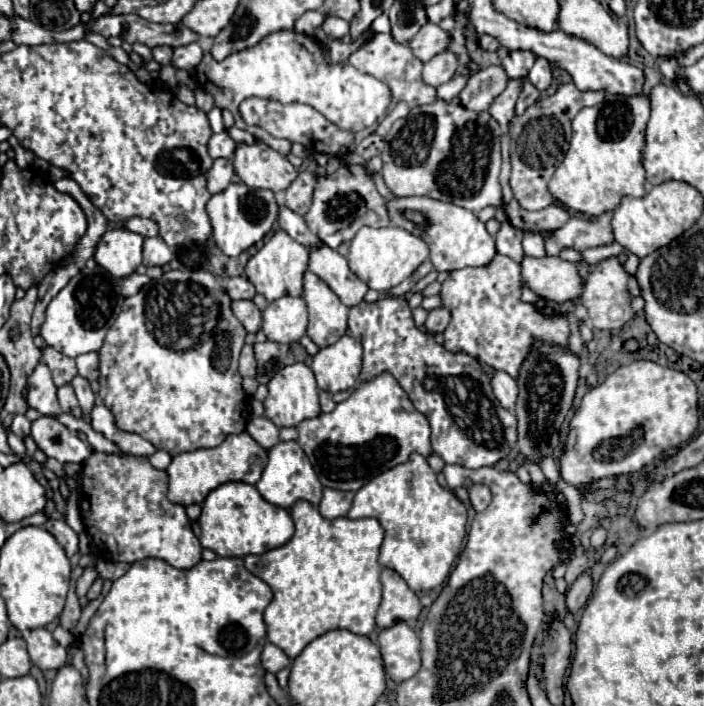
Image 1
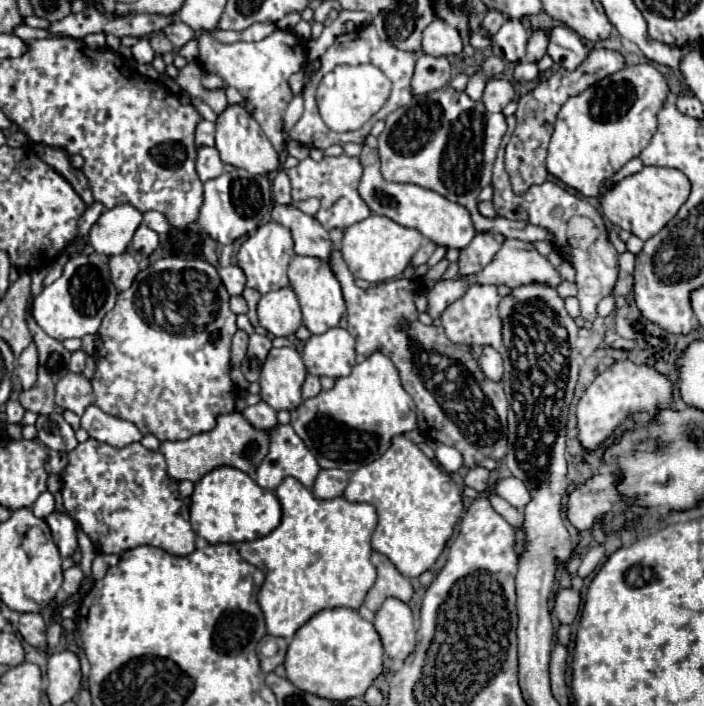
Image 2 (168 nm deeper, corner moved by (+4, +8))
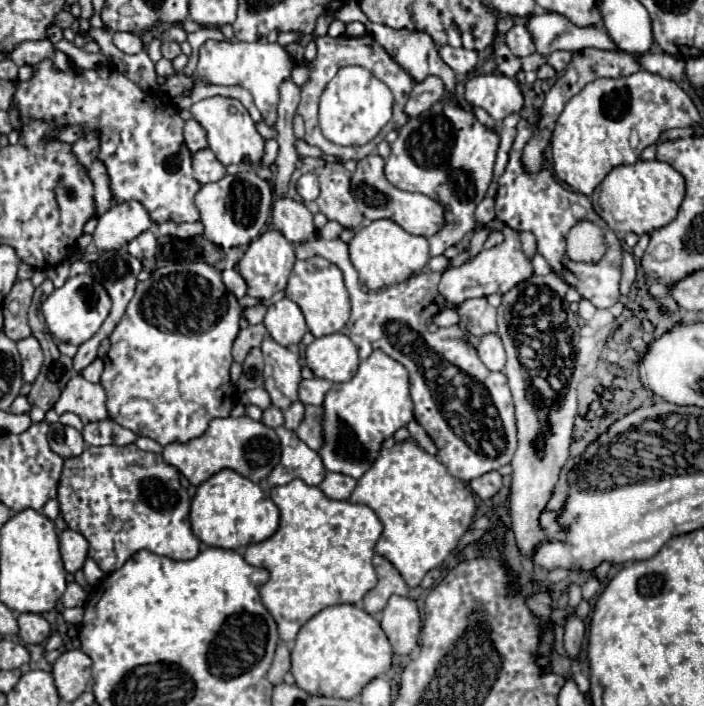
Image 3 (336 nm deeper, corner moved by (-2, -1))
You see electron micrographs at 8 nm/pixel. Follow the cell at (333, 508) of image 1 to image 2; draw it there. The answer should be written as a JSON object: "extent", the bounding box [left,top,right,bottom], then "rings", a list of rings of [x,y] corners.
{"extent":[311,469,349,499],"rings":[[[321,469],[311,491],[317,499],[335,499],[343,495],[347,483],[349,483],[349,473],[337,469]]]}

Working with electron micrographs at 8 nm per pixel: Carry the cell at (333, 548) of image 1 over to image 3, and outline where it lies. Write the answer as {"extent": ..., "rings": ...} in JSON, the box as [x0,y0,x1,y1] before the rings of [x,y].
{"extent":[245,480,383,640],"rings":[[[303,480],[275,486],[269,496],[279,506],[279,528],[267,540],[249,544],[245,560],[269,570],[269,580],[259,592],[261,600],[279,626],[279,638],[295,640],[299,628],[319,610],[331,604],[357,604],[375,586],[371,560],[383,524],[371,508],[331,500]]]}

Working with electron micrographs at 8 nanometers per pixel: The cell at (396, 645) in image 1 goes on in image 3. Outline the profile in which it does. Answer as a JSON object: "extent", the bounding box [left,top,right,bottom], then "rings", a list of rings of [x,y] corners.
{"extent":[379,596,421,654],"rings":[[[391,596],[379,614],[379,624],[397,654],[411,654],[419,642],[421,616],[409,596]]]}

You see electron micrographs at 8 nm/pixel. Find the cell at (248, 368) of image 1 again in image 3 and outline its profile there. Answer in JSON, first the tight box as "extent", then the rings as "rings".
{"extent":[233,324,267,364],"rings":[[[255,324],[255,326],[243,328],[243,330],[237,334],[235,342],[233,342],[233,360],[241,364],[251,348],[261,346],[265,334],[267,334],[267,330],[265,330],[263,324]]]}

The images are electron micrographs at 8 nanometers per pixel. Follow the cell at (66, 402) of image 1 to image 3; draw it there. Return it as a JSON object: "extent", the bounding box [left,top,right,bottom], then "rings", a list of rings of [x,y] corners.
{"extent":[53,376,107,424],"rings":[[[75,376],[65,384],[61,398],[55,402],[53,408],[57,414],[63,412],[77,414],[83,424],[105,420],[107,418],[105,390],[101,384],[93,384],[81,376]]]}

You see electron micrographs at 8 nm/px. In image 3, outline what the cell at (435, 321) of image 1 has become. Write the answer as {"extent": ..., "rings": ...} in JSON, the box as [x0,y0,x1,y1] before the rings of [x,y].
{"extent":[439,226,533,308],"rings":[[[505,226],[503,236],[505,236],[505,242],[501,242],[489,250],[481,250],[479,254],[471,256],[461,266],[449,266],[443,270],[441,282],[439,282],[439,292],[441,292],[441,296],[445,296],[449,308],[457,308],[467,298],[503,294],[503,292],[511,290],[515,284],[519,284],[519,280],[527,280],[527,276],[533,276],[533,266],[523,256],[523,250],[521,250],[519,234]]]}

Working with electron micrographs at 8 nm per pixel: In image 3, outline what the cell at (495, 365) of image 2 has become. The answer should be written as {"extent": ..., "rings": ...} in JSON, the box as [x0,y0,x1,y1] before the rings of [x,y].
{"extent":[477,334,505,372],"rings":[[[483,334],[479,338],[479,346],[477,346],[479,358],[483,360],[483,364],[487,368],[491,368],[493,372],[501,372],[505,366],[505,350],[501,344],[501,338],[497,334]]]}

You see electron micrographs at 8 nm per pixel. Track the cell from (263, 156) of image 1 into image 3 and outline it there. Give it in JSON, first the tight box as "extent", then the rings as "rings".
{"extent":[191,96,265,166],"rings":[[[225,96],[205,98],[205,100],[191,106],[191,114],[205,128],[207,144],[213,150],[213,154],[219,158],[221,164],[225,164],[225,166],[227,164],[241,164],[243,158],[247,158],[251,164],[261,160],[265,140],[257,132],[255,122],[251,120],[249,112],[243,108],[243,104],[239,100],[225,98]]]}

